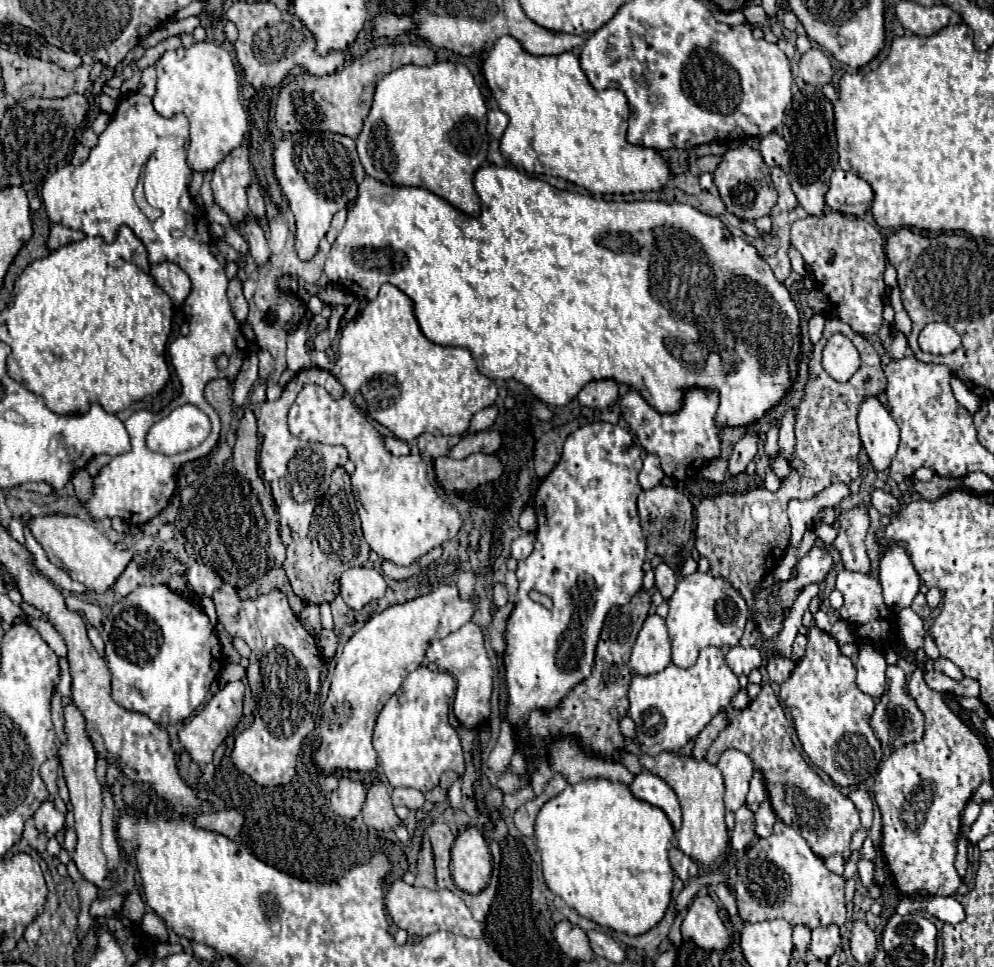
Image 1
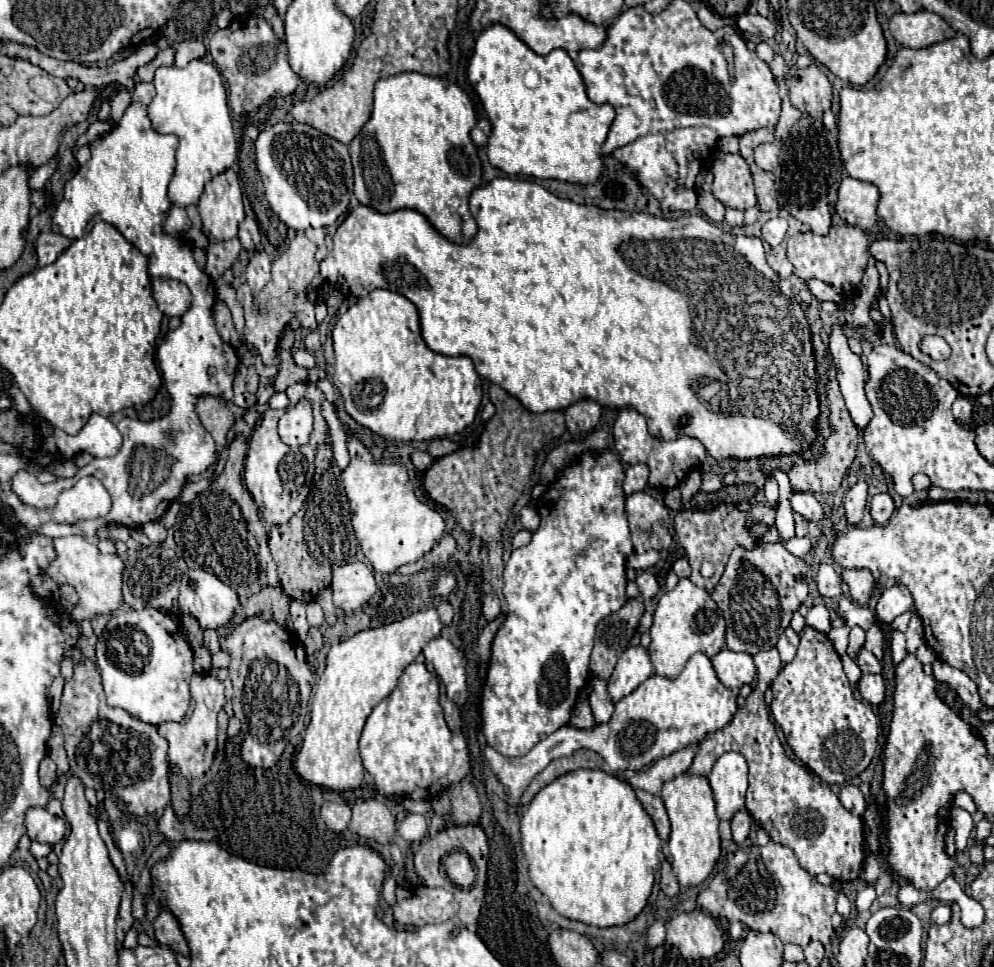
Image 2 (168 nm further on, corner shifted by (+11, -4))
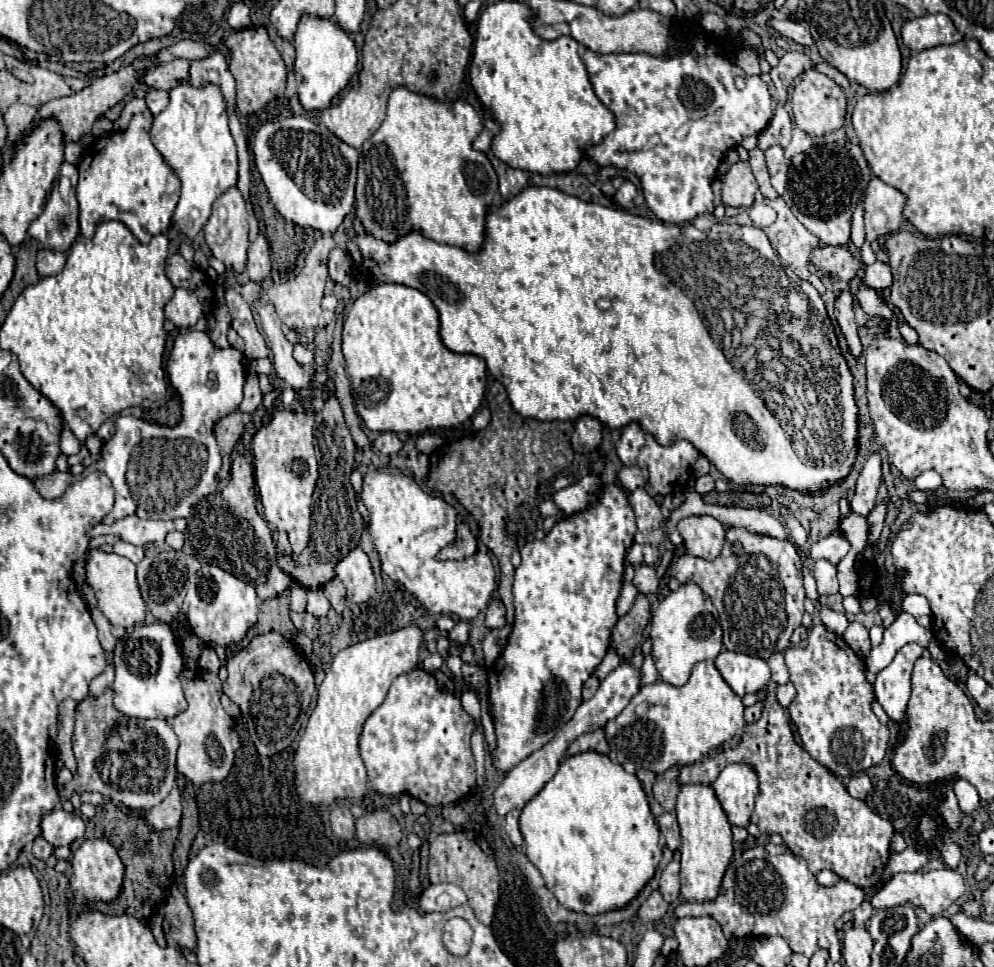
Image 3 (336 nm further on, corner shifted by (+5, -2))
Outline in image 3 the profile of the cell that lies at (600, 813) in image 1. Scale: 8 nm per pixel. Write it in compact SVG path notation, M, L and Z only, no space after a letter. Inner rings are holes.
M597 751L567 757L555 777L525 803L519 815L519 829L525 841L525 855L541 871L549 891L563 907L587 915L627 905L655 875L661 861L663 841L639 779Z

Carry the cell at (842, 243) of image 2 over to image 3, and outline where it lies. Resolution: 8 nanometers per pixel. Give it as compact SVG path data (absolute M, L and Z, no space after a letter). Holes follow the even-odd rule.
M851 247L815 249L811 263L841 281L851 281L859 271L857 253Z

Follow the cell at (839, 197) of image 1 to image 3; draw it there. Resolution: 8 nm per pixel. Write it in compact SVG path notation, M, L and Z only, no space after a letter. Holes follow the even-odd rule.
M873 177L867 187L865 199L867 241L873 241L875 237L885 237L889 233L897 233L905 221L905 203L907 197L899 189L883 183L879 177Z

